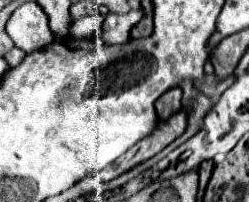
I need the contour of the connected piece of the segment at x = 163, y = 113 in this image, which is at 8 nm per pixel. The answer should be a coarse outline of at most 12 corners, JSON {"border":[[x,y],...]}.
{"border":[[182,89],[167,90],[157,102],[157,116],[167,120],[182,108]]}

